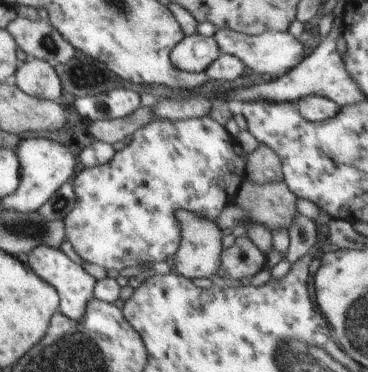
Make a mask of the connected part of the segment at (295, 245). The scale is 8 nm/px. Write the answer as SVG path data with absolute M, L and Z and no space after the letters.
M296 213L289 226L289 247L285 257L290 264L308 254L318 242L315 222L309 217Z

